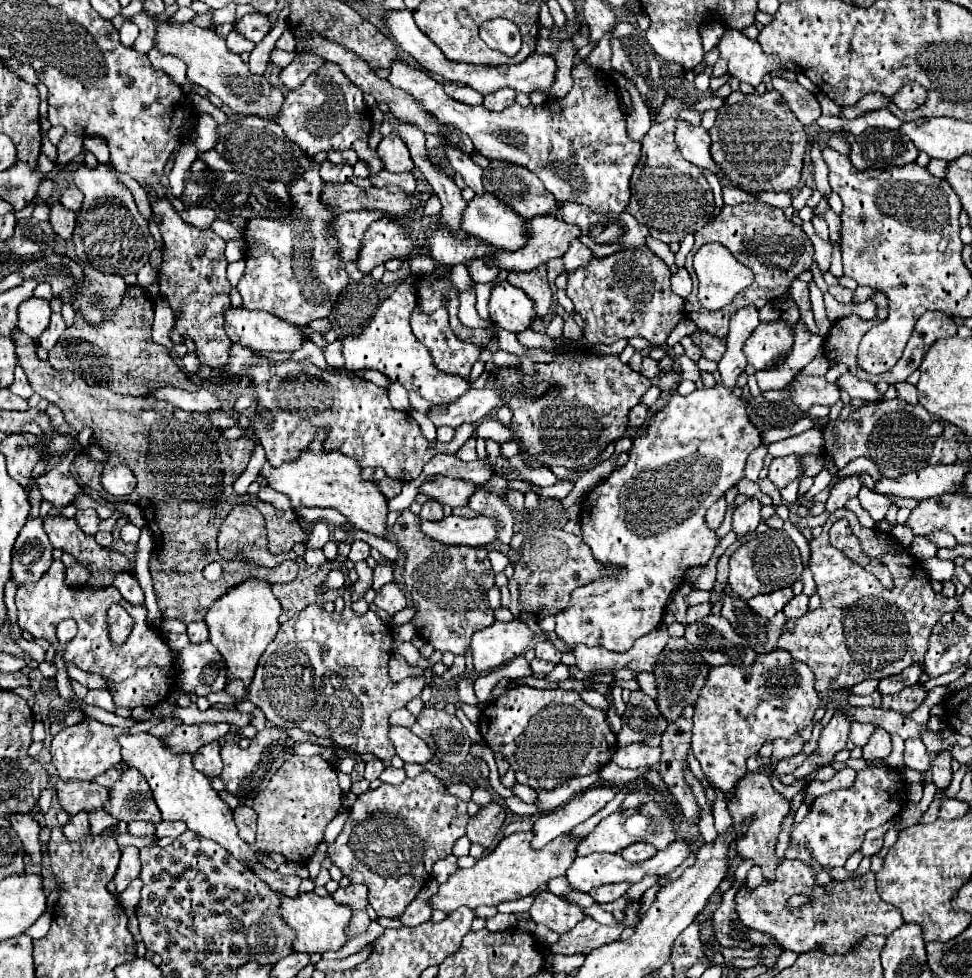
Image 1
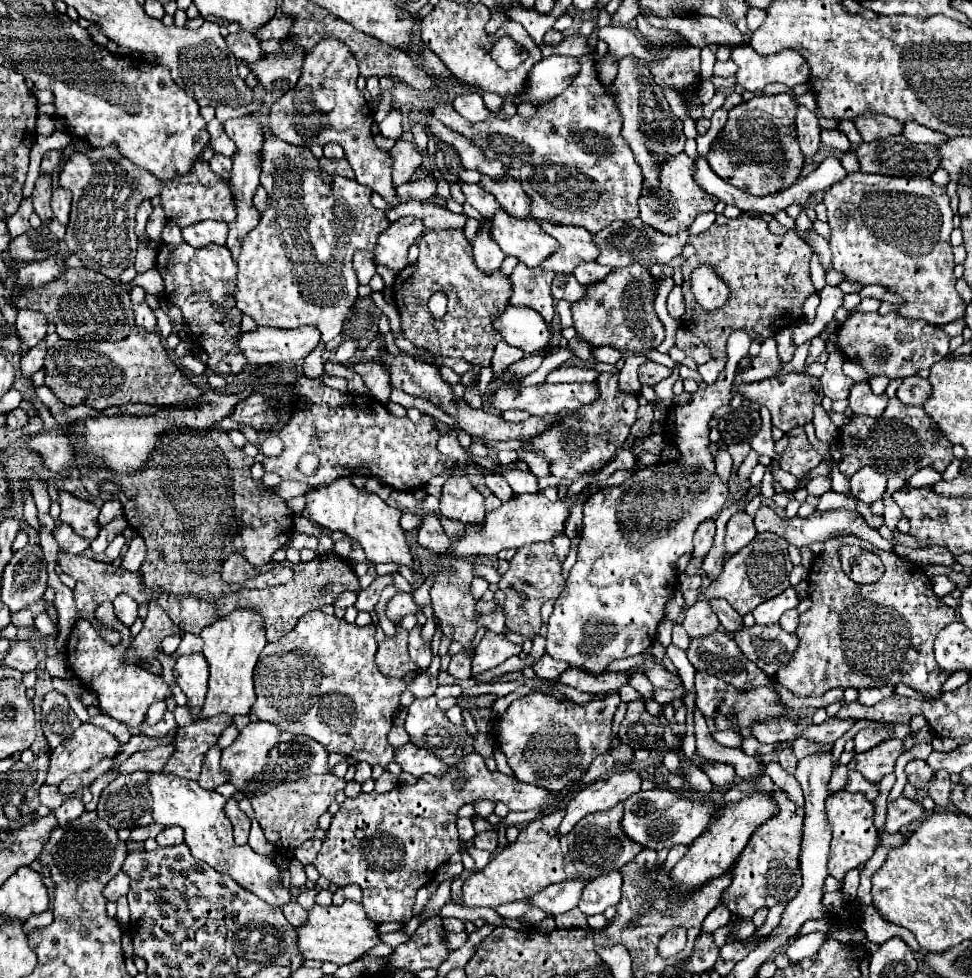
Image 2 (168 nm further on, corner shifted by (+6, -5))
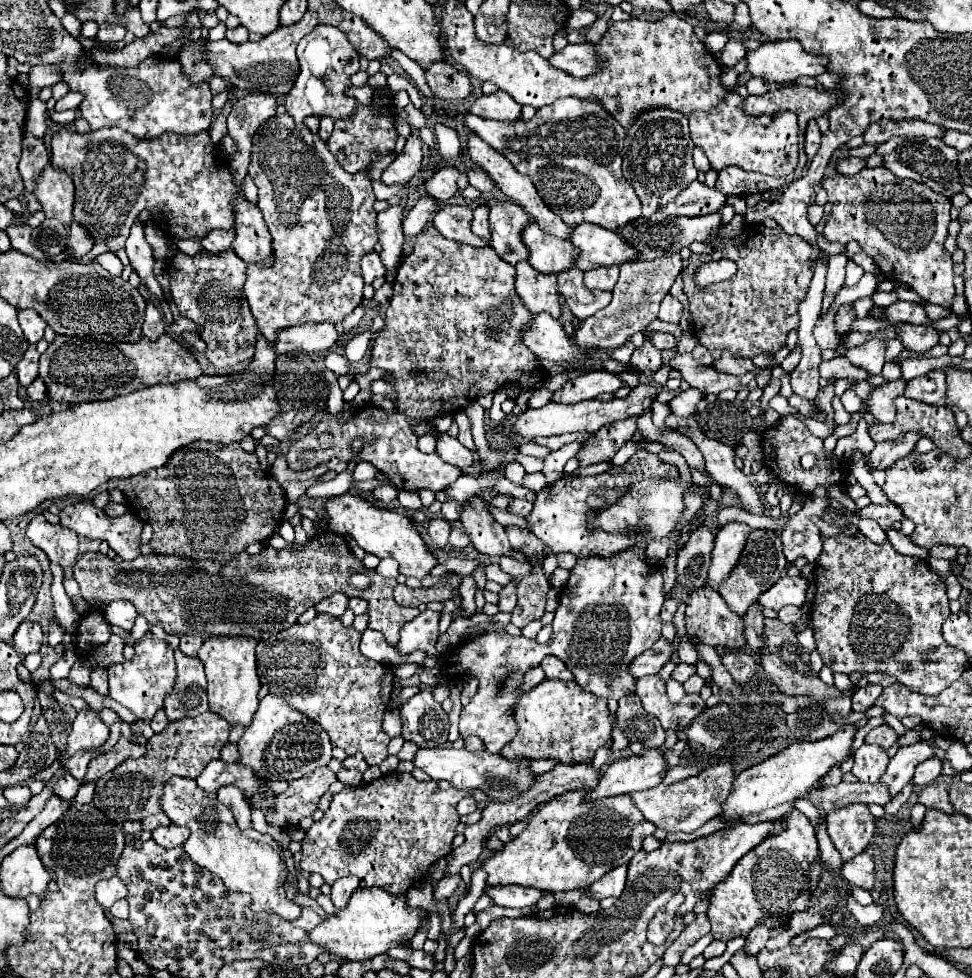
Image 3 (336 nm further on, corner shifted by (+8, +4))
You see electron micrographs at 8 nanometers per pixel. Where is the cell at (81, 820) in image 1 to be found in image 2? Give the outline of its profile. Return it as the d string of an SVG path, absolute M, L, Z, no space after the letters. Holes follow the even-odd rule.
M68 799L66 803L62 803L62 807L54 809L54 815L60 825L66 825L68 821L78 819L82 813L84 813L84 803L80 799Z

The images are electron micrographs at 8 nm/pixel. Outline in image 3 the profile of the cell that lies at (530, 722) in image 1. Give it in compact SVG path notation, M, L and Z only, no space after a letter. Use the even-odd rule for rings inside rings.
M544 680L528 690L516 706L514 720L518 732L500 754L506 760L558 760L562 764L584 764L592 762L594 752L604 746L612 734L608 720L608 704L586 690L580 690L576 682Z

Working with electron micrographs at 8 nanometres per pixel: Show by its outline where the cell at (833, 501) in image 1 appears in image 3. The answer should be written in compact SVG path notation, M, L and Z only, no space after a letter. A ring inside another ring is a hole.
M908 434L908 436L900 438L900 440L896 440L896 444L892 444L892 442L878 444L868 456L868 468L870 470L890 468L892 462L898 462L900 458L908 456L918 440L920 440L920 434Z

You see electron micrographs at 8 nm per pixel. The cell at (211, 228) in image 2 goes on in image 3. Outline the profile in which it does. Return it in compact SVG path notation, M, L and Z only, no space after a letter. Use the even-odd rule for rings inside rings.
M210 230L208 234L204 234L204 238L196 238L196 242L204 250L218 254L218 252L224 252L230 248L232 238L234 238L234 230Z

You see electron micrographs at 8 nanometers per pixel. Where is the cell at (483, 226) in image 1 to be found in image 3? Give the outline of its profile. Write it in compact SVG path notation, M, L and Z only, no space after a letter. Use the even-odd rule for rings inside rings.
M536 222L524 226L522 242L530 250L530 266L540 272L558 274L564 268L572 268L572 260L580 252L570 240L562 240L542 232Z

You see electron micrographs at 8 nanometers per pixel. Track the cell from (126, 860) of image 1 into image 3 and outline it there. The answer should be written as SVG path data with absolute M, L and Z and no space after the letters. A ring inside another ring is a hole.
M114 876L114 878L108 878L108 880L100 880L96 884L96 900L104 906L104 908L110 908L118 898L124 898L128 894L124 882Z

